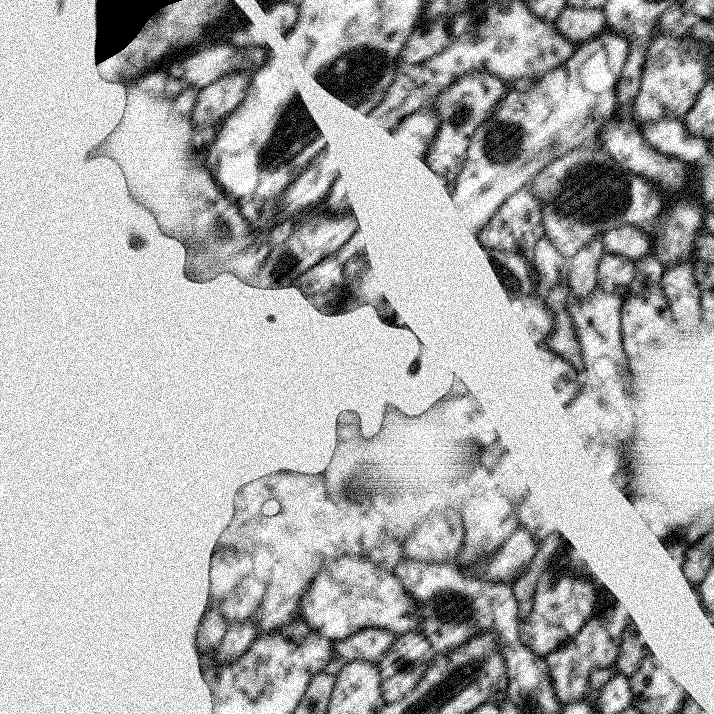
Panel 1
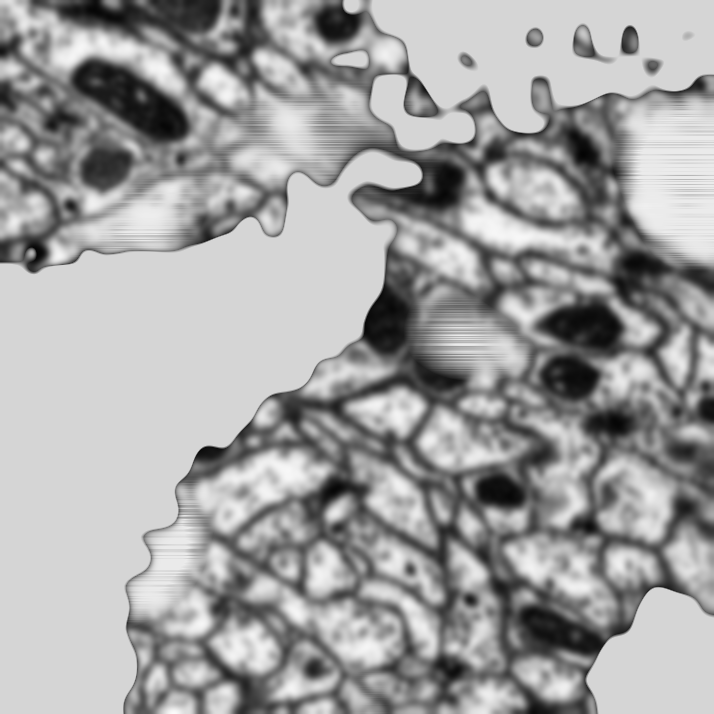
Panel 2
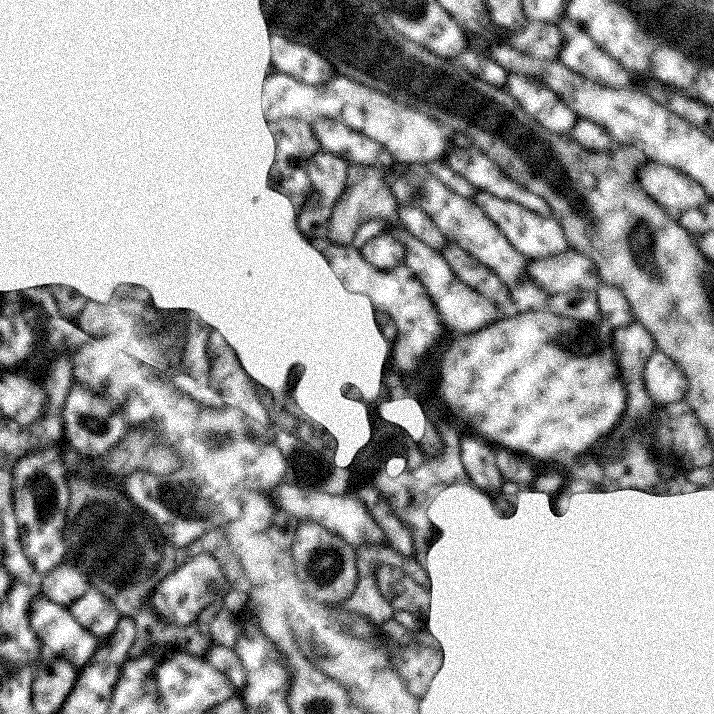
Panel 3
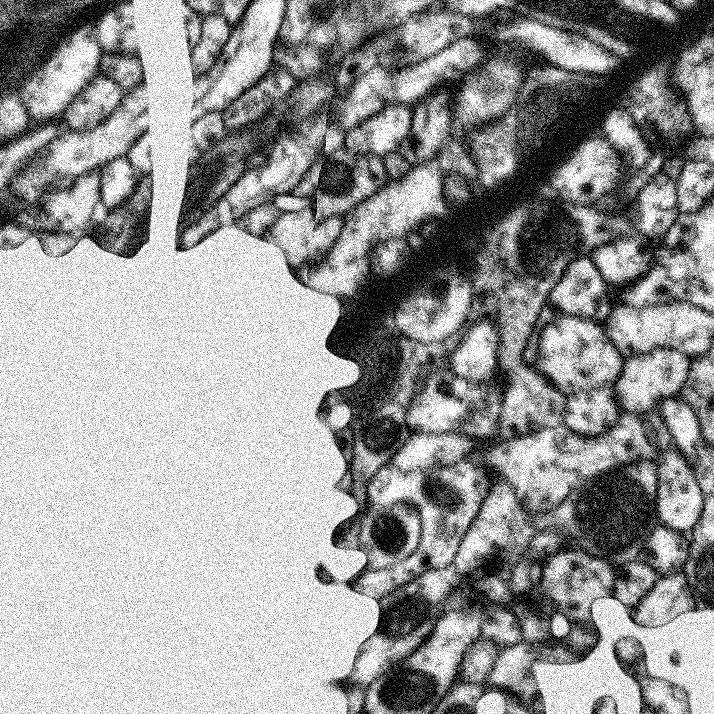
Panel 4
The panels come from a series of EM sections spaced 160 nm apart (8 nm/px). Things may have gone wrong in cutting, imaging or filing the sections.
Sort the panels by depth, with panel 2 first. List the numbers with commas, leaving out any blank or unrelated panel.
2, 1, 4, 3

